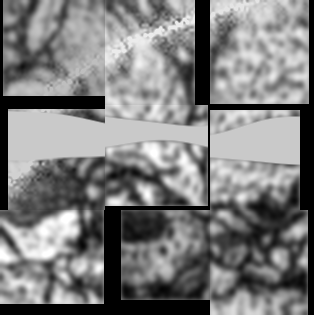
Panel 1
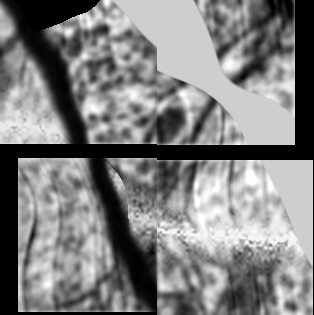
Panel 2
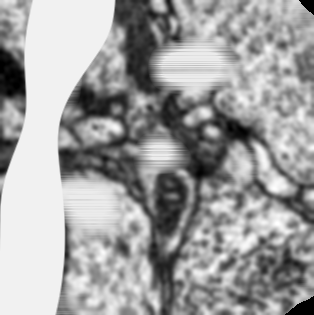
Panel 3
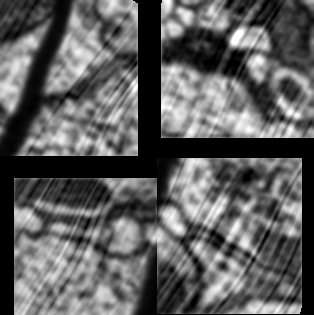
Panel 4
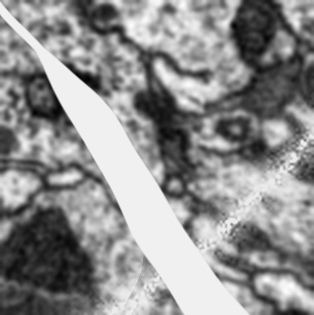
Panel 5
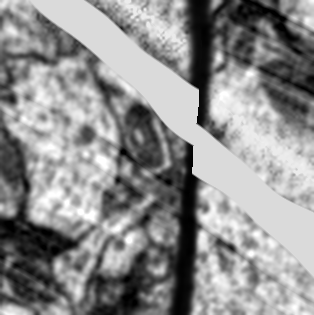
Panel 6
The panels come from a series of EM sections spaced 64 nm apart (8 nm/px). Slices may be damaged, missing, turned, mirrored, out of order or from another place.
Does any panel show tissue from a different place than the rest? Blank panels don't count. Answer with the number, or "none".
1

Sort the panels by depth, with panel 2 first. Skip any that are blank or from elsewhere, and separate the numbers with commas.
2, 6, 3, 4, 5

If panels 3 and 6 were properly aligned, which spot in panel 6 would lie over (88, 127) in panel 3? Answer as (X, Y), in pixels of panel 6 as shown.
(113, 256)

